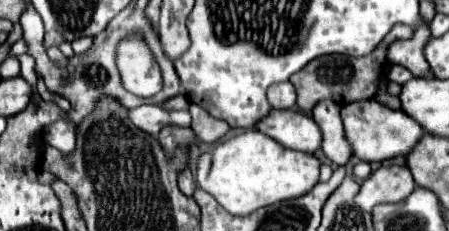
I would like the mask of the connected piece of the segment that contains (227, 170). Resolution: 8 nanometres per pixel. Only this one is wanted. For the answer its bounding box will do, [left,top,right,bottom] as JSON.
[196,129,320,215]

